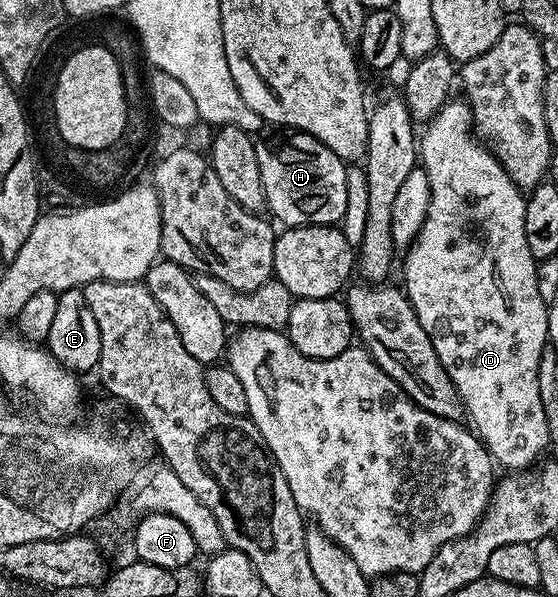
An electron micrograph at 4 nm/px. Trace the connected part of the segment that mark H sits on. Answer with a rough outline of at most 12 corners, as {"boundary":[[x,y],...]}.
{"boundary":[[308,133],[256,144],[276,222],[338,226],[348,166]]}

